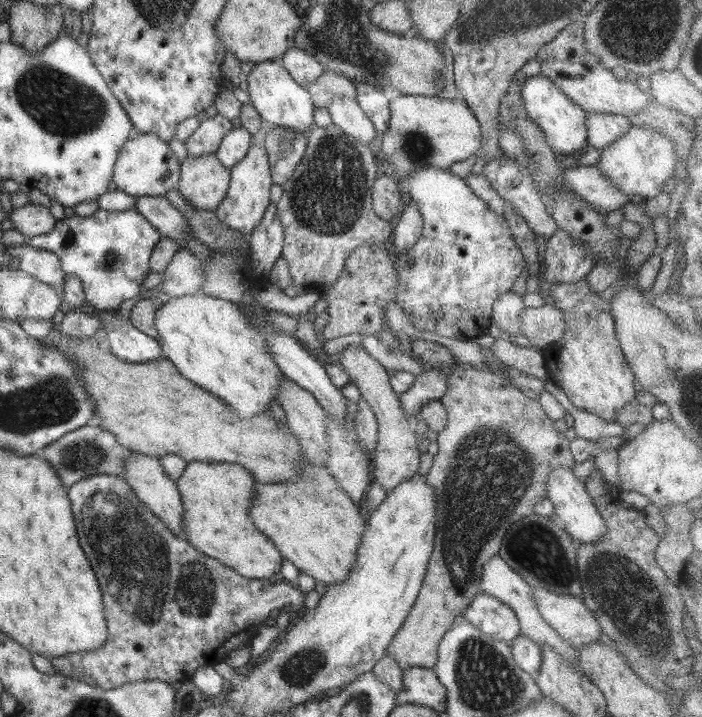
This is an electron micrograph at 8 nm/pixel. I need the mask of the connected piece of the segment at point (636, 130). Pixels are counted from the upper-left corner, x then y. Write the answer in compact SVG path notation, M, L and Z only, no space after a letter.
M631 125L625 135L600 150L598 161L593 165L627 198L639 194L647 200L655 199L667 190L675 162L679 159L669 138L651 128Z

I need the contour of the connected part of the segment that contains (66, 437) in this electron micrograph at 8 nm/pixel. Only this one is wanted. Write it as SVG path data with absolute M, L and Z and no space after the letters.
M93 416L83 426L66 432L38 453L49 462L56 478L67 490L75 482L89 476L103 474L120 477L123 473L123 460L131 454L132 450L119 445L113 434L99 428L98 424L98 418Z

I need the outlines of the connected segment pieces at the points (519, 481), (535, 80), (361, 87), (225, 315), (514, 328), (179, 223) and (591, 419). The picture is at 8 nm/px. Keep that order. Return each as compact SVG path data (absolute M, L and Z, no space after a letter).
M455 364L447 376L447 389L439 398L445 409L445 428L437 432L437 453L425 474L432 489L436 513L433 551L424 572L423 582L413 607L401 628L386 648L386 656L395 660L401 670L409 666L433 668L439 641L466 606L479 593L483 564L497 555L501 540L517 520L533 514L533 506L546 497L544 481L557 465L572 470L576 463L569 452L569 441L554 427L537 399L530 399L499 372L476 366Z
M543 75L526 77L524 83L521 84L519 96L523 101L523 110L525 110L527 118L531 119L538 130L542 131L545 143L556 155L565 156L569 152L579 150L585 144L587 113L565 97L565 93L561 93L561 90L557 89L547 77Z
M355 82L355 100L369 118L376 135L383 135L389 122L388 100L381 88Z
M203 294L164 298L161 305L153 311L153 318L160 338L161 355L179 370L183 378L225 401L225 405L229 405L235 415L253 417L269 411L270 400L277 402L277 383L285 379L285 376L269 356L265 336L249 328L249 322L232 302Z
M511 290L493 301L490 324L499 328L499 339L519 335L519 314L523 308L522 296Z
M135 197L134 210L150 222L161 237L171 238L181 249L185 246L185 238L193 238L185 218L163 197Z
M567 406L568 414L573 416L572 428L575 431L577 438L583 438L585 440L595 442L601 436L620 436L623 434L623 427L621 423L617 422L605 422L603 418L591 414L580 408L571 410Z

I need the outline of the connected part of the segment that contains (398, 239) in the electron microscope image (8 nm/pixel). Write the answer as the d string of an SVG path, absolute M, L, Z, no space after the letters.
M406 199L405 207L398 215L397 224L393 227L393 246L398 254L405 254L407 249L411 249L417 239L421 236L422 218L417 205Z

